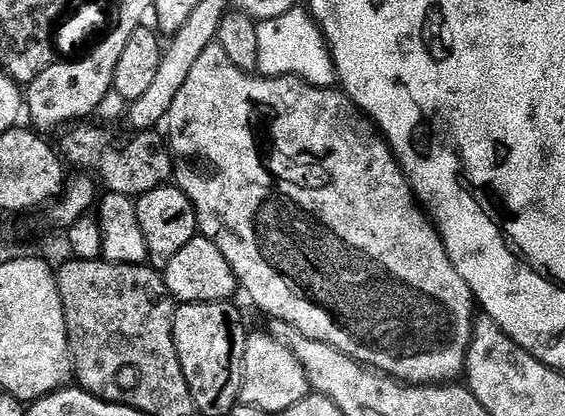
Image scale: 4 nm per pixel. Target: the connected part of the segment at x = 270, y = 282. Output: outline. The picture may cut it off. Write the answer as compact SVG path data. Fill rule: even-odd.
M216 43L205 47L201 59L197 59L197 64L193 67L189 79L185 79L185 87L181 87L181 91L177 91L177 99L173 99L173 107L168 111L165 121L166 124L169 123L175 128L175 149L181 156L189 156L191 149L187 145L195 144L199 145L195 149L196 155L207 160L207 173L203 169L194 169L191 165L180 165L179 163L174 166L174 184L191 200L191 205L195 208L195 218L199 224L198 232L202 236L208 237L219 248L221 255L225 255L242 292L244 289L251 296L252 303L261 312L268 313L268 318L289 323L301 335L318 341L321 333L319 333L319 321L315 318L316 313L323 320L324 327L328 329L328 333L325 334L327 344L332 345L335 349L342 349L345 355L361 362L362 365L386 373L387 376L394 377L396 381L402 381L408 385L436 384L437 377L431 373L423 373L423 364L433 360L434 357L451 357L454 353L462 354L471 346L471 335L475 327L477 309L472 289L465 279L461 278L454 261L449 259L447 248L444 247L438 229L420 207L411 189L410 181L404 175L394 153L391 152L391 146L387 144L378 128L366 116L361 115L359 108L351 102L346 93L335 87L311 86L308 82L295 76L265 77L255 73L246 73L241 71L241 67L233 67L233 63L229 63L229 55L225 55L225 51L221 51L221 47ZM255 103L265 105L265 107L273 107L273 113L267 113L263 109L255 109ZM253 113L255 113L255 123L251 127L251 135L253 135L253 145L257 147L257 165L261 165L263 173L275 186L273 190L264 193L260 201L247 199L247 203L241 203L241 199L229 199L231 195L235 195L235 193L231 193L233 191L231 175L237 173L235 165L227 165L229 123L233 119L233 123L247 125L247 121L253 117Z

